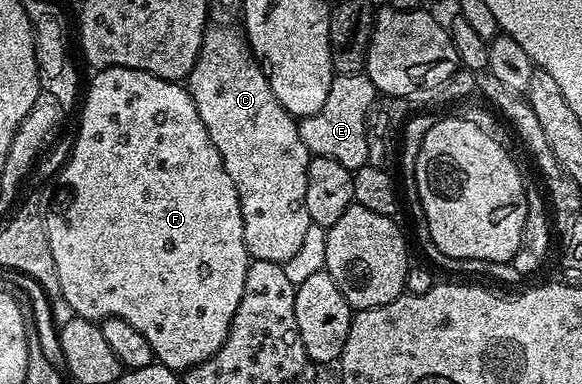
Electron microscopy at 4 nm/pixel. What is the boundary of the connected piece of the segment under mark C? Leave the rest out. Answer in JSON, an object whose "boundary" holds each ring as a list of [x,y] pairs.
{"boundary":[[[211,25],[202,35],[202,47],[190,73],[188,89],[190,99],[196,104],[196,112],[200,112],[200,120],[204,120],[208,136],[212,136],[212,144],[216,144],[216,152],[220,152],[220,160],[224,160],[224,168],[228,168],[228,176],[232,176],[232,184],[236,184],[240,216],[244,220],[244,240],[251,259],[284,264],[296,256],[312,224],[306,207],[312,155],[304,140],[300,140],[298,122],[276,100],[266,71],[252,57],[245,37],[230,26]]]}

